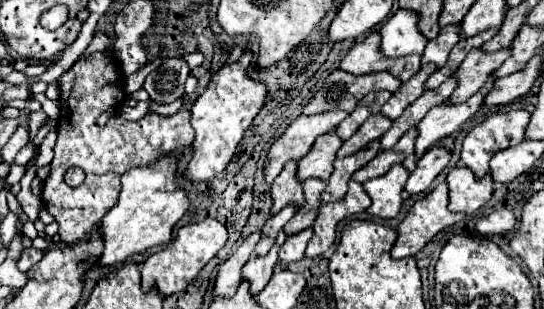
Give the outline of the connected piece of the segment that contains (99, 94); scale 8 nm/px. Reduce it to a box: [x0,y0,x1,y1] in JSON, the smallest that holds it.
[41,50,195,246]

